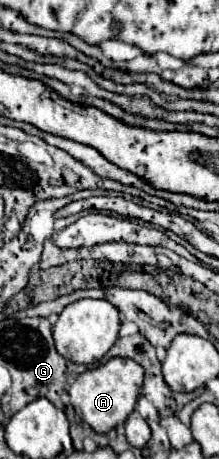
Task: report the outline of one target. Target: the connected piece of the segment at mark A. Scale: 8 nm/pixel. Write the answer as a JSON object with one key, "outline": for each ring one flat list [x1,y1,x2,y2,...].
{"outline":[[109,359,103,365,97,365,95,369,89,369,81,373,75,383,69,387,71,405,75,413,97,433,107,433,109,429,121,425,129,413,135,409,139,389,143,383,143,367,135,363,133,359]]}

